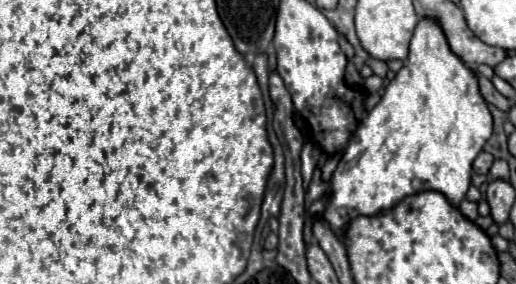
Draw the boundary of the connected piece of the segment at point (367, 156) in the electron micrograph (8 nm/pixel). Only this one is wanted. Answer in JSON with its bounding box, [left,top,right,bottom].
[322,18,492,240]

